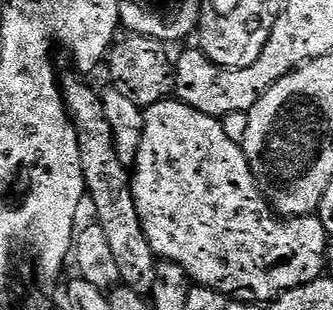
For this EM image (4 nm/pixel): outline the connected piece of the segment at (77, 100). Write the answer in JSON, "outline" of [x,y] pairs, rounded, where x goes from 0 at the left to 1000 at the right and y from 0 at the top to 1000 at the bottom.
{"outline":[[[186,235],[177,274],[195,358],[219,394],[225,439],[237,439],[237,490],[264,648],[279,648],[279,677],[291,687],[288,713],[309,735],[309,748],[321,748],[333,813],[345,823],[345,852],[357,852],[366,913],[396,935],[444,939],[453,897],[441,871],[435,884],[435,819],[441,823],[447,806],[447,777],[417,710],[417,684],[405,671],[390,539],[369,532],[357,516],[357,490],[345,490],[345,439],[333,426],[333,400],[321,390],[306,306],[288,303],[240,235],[216,235]]]}

